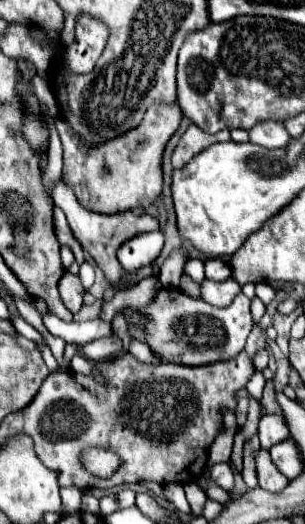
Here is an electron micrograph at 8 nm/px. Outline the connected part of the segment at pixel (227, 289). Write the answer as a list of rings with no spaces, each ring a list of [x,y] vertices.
[[[205,279],[201,283],[201,299],[211,303],[211,305],[217,305],[217,307],[225,307],[233,301],[233,295],[241,293],[241,285],[235,281],[235,279],[227,279],[227,281],[209,281]]]

